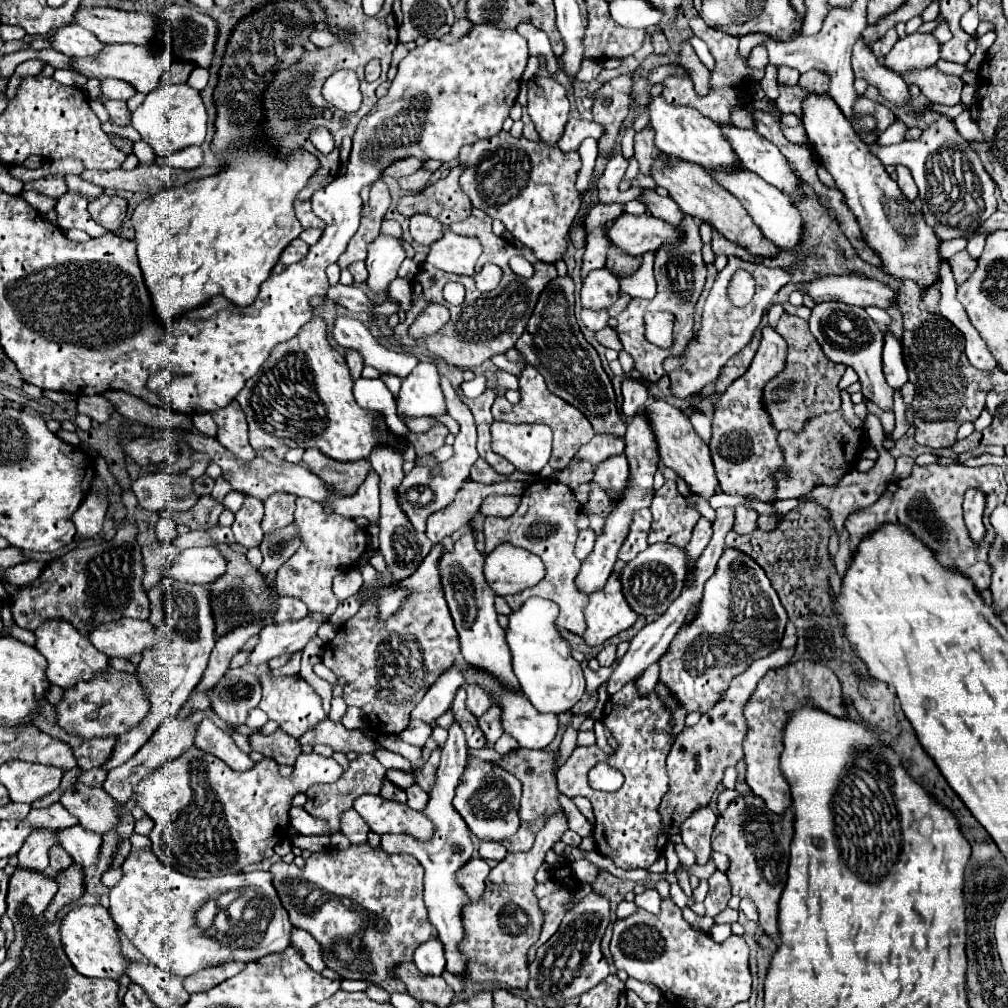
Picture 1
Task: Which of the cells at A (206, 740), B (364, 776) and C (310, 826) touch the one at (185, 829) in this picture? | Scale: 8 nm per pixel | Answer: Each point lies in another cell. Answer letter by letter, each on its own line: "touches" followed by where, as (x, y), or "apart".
A: touches (222, 760)
B: touches (325, 783)
C: touches (288, 816)

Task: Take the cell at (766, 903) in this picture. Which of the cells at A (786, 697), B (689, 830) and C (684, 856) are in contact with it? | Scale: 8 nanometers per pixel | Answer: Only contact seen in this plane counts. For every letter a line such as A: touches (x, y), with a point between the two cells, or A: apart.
A: touches (768, 807)
B: touches (711, 835)
C: apart

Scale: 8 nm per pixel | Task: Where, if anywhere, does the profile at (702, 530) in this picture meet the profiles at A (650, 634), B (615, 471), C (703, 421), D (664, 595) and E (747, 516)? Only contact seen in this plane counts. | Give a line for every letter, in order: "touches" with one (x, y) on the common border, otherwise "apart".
A: touches (703, 552)
B: apart
C: apart
D: touches (685, 563)
E: apart

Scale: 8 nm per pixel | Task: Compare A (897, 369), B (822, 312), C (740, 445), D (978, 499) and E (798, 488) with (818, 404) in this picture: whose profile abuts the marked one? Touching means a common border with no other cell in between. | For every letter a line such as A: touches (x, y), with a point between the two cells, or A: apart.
A: apart
B: touches (821, 348)
C: touches (773, 378)
D: apart
E: touches (808, 421)

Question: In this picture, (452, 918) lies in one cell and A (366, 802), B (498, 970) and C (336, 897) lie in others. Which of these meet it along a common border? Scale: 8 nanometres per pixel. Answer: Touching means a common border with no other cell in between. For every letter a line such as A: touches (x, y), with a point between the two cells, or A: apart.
A: touches (412, 836)
B: touches (463, 939)
C: touches (423, 883)

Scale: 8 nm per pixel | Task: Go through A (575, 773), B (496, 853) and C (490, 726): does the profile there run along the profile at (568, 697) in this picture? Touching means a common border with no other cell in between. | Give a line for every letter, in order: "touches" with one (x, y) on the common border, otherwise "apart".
A: apart
B: apart
C: apart

